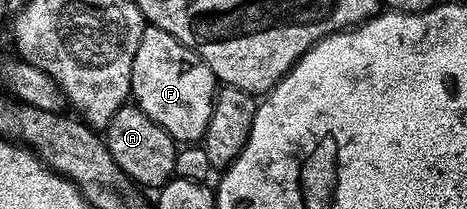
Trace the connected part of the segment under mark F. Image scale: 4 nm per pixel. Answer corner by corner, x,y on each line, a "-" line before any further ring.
145,27
132,63
131,99
181,145
203,141
216,101
218,81
206,62
161,28

